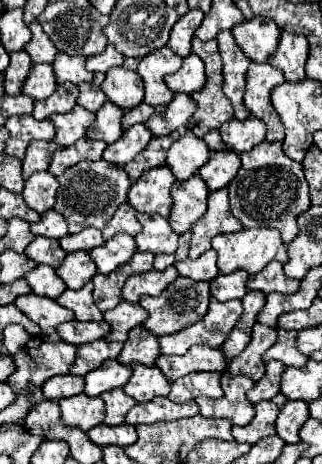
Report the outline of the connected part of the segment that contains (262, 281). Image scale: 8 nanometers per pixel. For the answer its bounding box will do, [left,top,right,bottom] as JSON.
[247,261,299,295]

